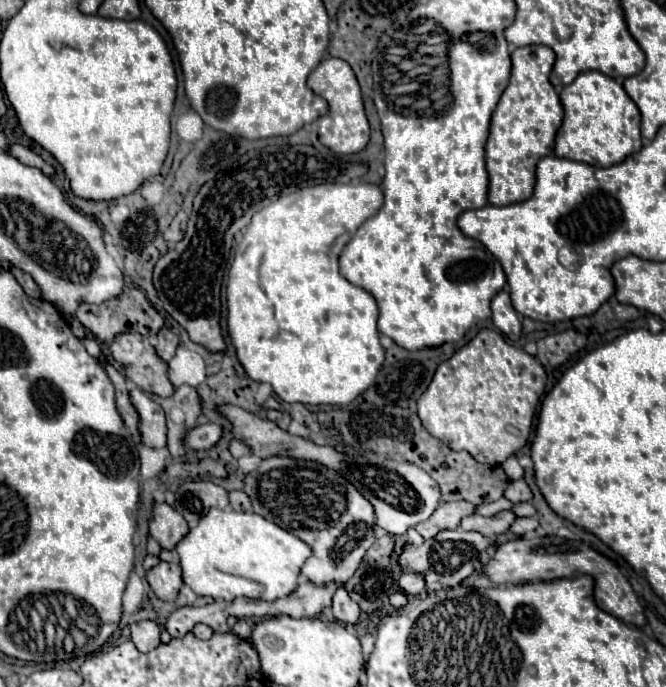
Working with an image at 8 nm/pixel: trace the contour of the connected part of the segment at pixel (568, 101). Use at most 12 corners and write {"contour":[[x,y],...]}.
{"contour":[[596,70],[562,88],[556,156],[606,168],[642,148],[640,110]]}

